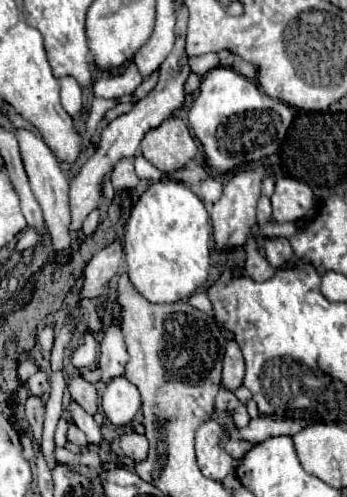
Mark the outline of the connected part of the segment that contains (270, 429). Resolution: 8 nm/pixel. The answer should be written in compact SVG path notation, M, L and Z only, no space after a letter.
M265 415L251 419L247 427L235 427L235 425L225 427L231 439L243 439L249 443L259 443L259 441L265 441L267 437L277 437L277 435L295 435L299 429L301 429L301 421L265 417Z

